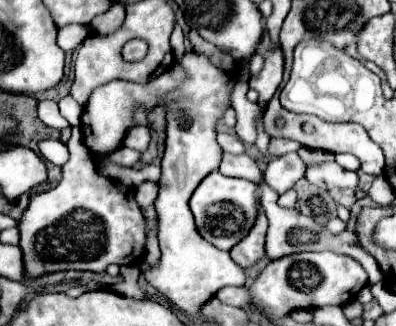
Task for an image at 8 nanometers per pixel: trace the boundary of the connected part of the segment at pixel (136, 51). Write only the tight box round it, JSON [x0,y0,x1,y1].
[123,39,146,61]

